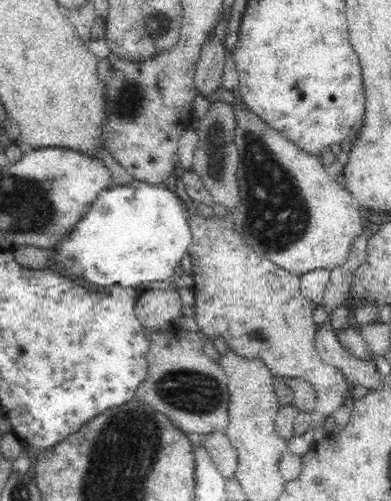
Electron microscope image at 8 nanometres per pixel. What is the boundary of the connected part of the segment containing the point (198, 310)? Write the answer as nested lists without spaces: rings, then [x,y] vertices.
[[[191,212],[188,219],[192,241],[186,254],[190,256],[189,259],[195,267],[192,287],[195,301],[190,314],[197,323],[202,338],[209,341],[213,341],[215,337],[223,339],[229,351],[243,359],[261,362],[271,376],[279,376],[286,380],[309,380],[317,394],[316,416],[326,419],[333,415],[342,399],[351,396],[352,386],[339,369],[326,365],[320,357],[315,343],[317,325],[311,317],[313,308],[316,307],[303,300],[300,293],[300,276],[281,271],[268,258],[258,256],[234,229],[231,215],[210,217]]]

